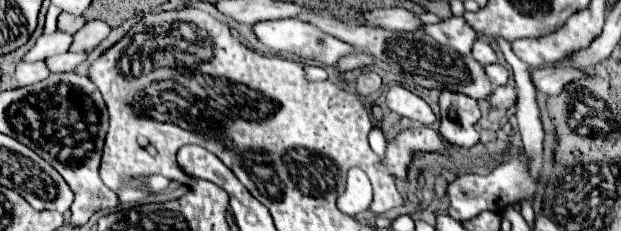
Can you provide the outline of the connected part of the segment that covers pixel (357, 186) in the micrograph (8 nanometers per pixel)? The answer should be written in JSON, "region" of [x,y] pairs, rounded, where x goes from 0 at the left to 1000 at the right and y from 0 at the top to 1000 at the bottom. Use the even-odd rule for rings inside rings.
{"region":[[[567,727],[560,745],[560,805],[557,831],[544,866],[544,900],[557,926],[580,926],[599,874],[599,797],[593,762],[580,727]]]}

